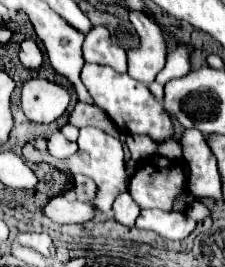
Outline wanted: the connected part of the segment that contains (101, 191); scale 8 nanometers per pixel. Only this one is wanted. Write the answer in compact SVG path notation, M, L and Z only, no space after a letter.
M80 128L80 148L78 152L64 164L59 159L51 156L50 152L41 153L29 143L22 148L22 154L28 162L32 164L40 164L46 162L58 170L68 168L72 174L84 174L88 178L92 178L98 186L96 198L92 200L92 206L96 206L98 214L106 214L112 208L112 202L116 198L116 194L122 194L124 190L128 190L128 176L124 170L124 152L122 152L122 142L118 138L112 138L110 134L98 130L98 128Z

